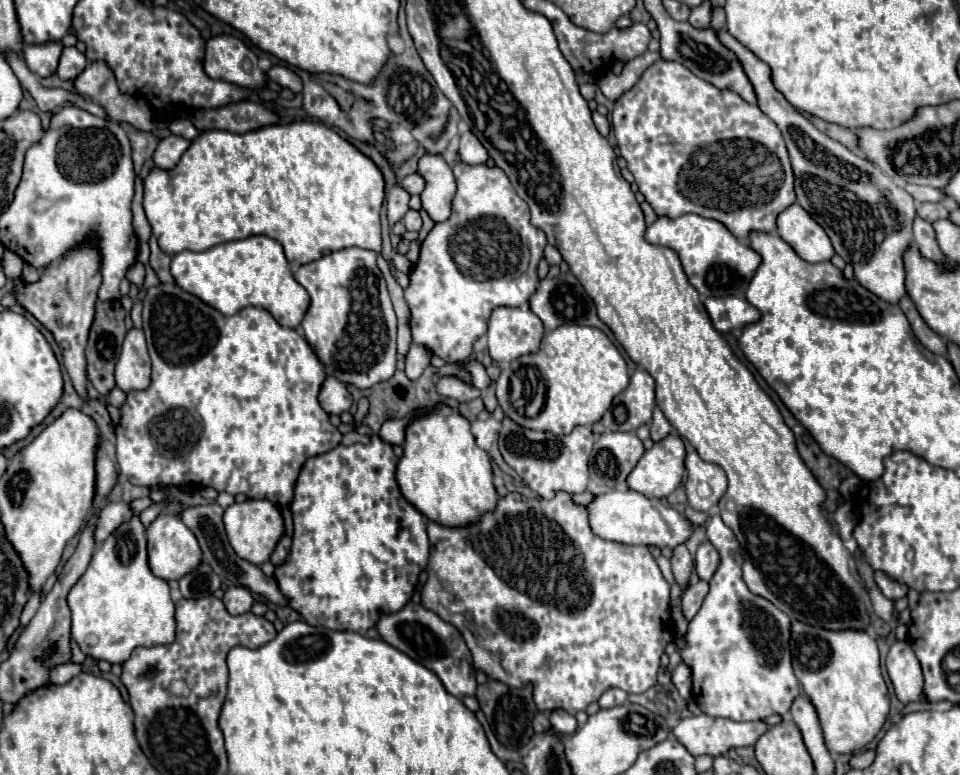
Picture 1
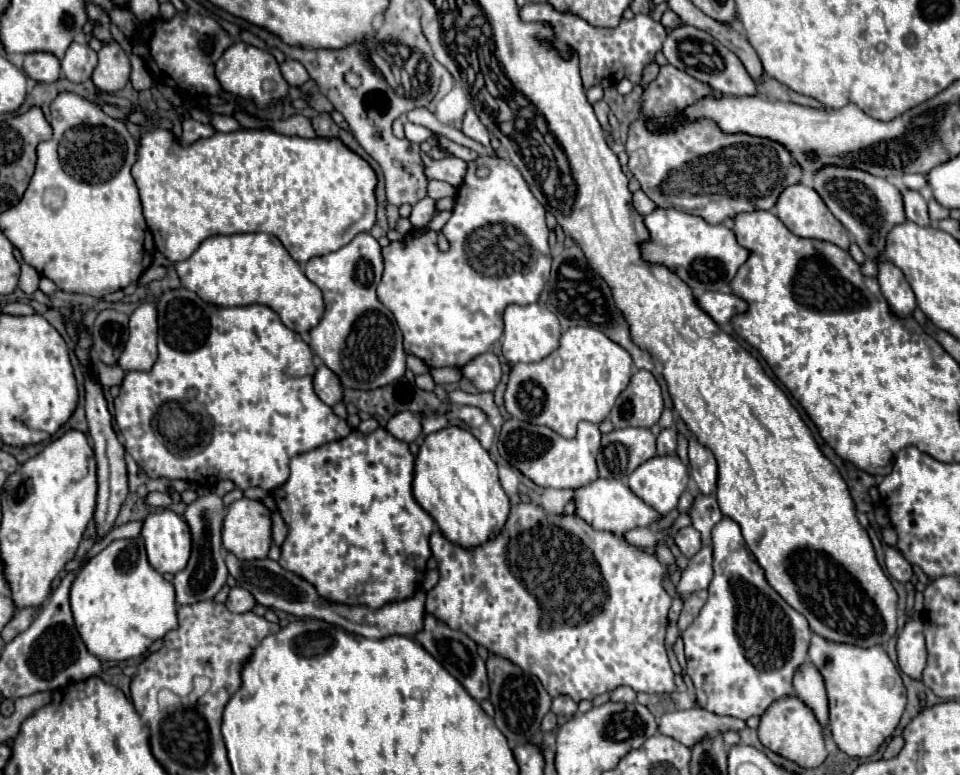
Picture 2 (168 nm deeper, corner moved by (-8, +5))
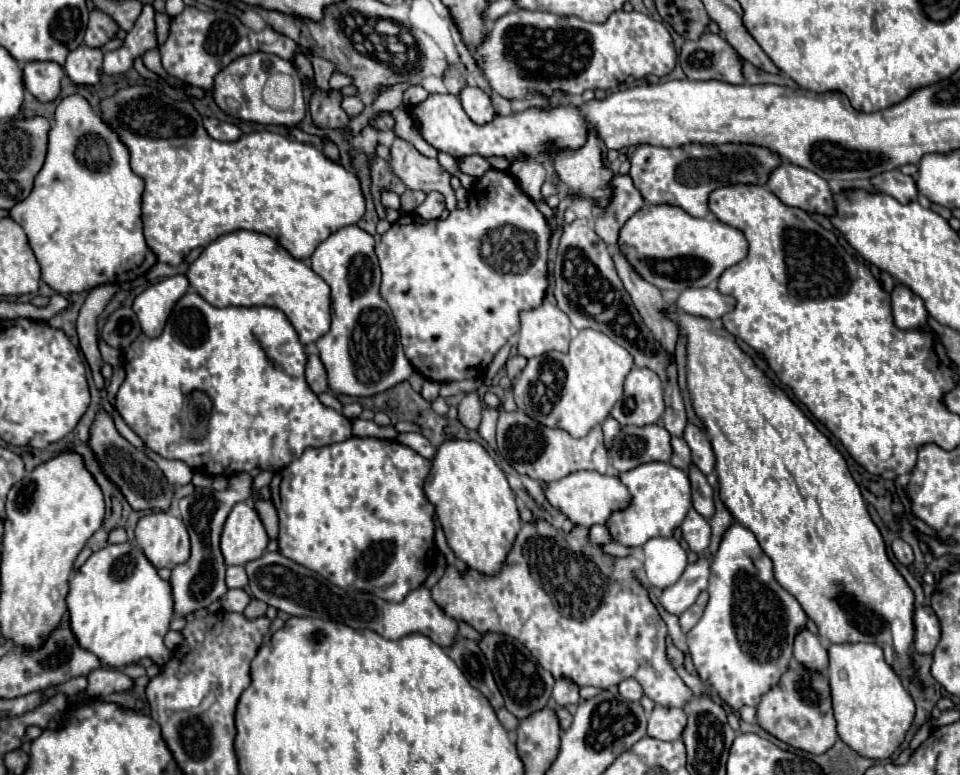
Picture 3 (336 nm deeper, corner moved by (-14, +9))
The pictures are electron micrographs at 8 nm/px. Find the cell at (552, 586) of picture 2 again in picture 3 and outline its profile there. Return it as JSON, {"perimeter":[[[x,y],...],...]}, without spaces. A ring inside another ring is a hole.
{"perimeter":[[[546,520],[522,524],[512,552],[506,558],[508,566],[502,566],[498,576],[482,576],[476,570],[466,570],[466,576],[460,576],[454,566],[448,566],[440,582],[432,588],[432,598],[446,614],[468,622],[478,632],[492,630],[520,640],[556,680],[572,678],[578,686],[596,686],[604,690],[616,686],[624,678],[636,678],[654,704],[684,708],[692,692],[682,684],[682,678],[668,662],[664,642],[666,624],[660,620],[646,588],[634,576],[634,570],[640,568],[642,562],[632,556],[608,556],[600,546],[592,544],[586,534],[588,530],[584,526],[576,526],[570,534],[564,534]]]}

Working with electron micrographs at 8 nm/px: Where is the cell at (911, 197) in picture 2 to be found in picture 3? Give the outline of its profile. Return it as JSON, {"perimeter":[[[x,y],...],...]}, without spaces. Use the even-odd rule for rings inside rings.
{"perimeter":[[[890,170],[890,172],[882,172],[878,176],[872,176],[870,186],[876,188],[878,192],[890,194],[902,202],[916,200],[916,196],[918,196],[918,188],[914,184],[914,178],[902,174],[900,170]]]}

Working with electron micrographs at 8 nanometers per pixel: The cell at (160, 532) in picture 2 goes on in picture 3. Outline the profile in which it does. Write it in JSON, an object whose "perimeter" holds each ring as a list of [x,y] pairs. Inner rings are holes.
{"perimeter":[[[152,512],[138,520],[136,544],[154,568],[174,568],[190,556],[186,526],[170,512]]]}

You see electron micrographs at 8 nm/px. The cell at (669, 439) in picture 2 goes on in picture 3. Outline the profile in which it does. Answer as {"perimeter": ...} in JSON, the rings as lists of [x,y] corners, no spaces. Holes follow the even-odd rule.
{"perimeter":[[[672,436],[672,448],[674,448],[674,454],[672,454],[670,464],[686,472],[686,470],[690,468],[690,464],[692,464],[692,456],[690,456],[690,448],[688,448],[688,444],[686,444],[682,438]]]}

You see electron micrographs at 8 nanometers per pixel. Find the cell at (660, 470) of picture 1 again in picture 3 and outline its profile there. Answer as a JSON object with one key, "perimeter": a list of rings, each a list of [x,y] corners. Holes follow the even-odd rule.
{"perimeter":[[[648,462],[640,464],[628,472],[620,472],[618,480],[630,490],[630,506],[612,512],[606,520],[606,528],[614,542],[624,546],[642,546],[654,536],[670,538],[674,528],[678,528],[690,510],[690,480],[684,470],[674,468],[666,462]]]}

